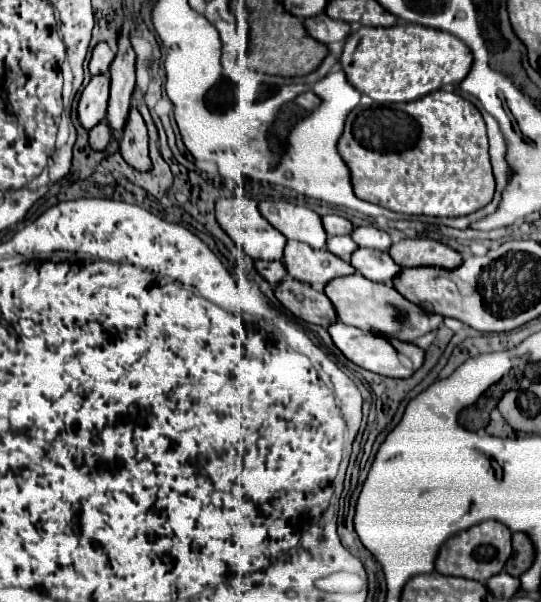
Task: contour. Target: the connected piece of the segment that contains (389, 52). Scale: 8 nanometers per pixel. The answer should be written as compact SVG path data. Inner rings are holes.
M396 24L390 28L360 26L344 40L340 56L348 82L380 104L418 100L444 84L458 84L472 66L468 46L456 36L420 24Z

